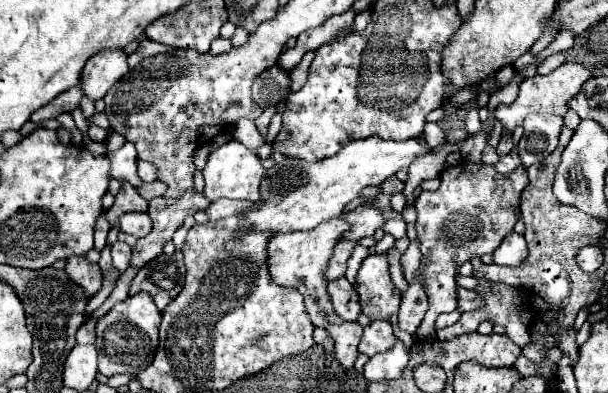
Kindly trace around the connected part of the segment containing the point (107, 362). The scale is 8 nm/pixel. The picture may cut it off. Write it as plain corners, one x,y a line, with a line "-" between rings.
136,293
122,303
116,303
96,325
96,349
98,349
98,371
106,377
120,373
136,375
144,371
158,347
158,327
160,311
156,309
148,293

